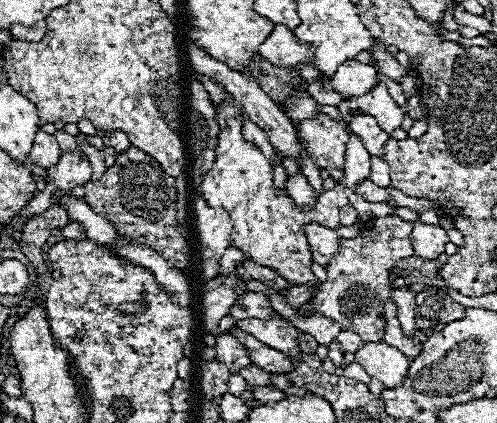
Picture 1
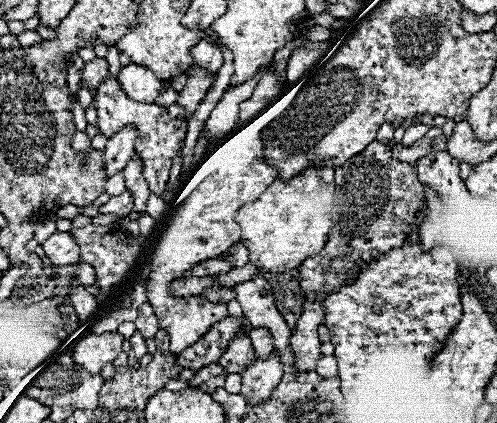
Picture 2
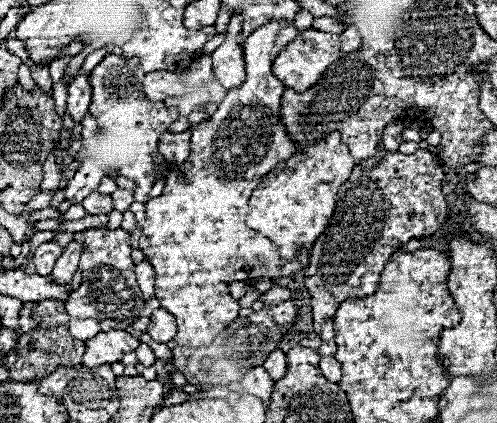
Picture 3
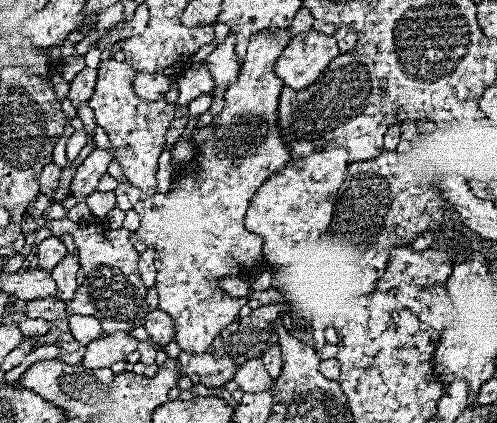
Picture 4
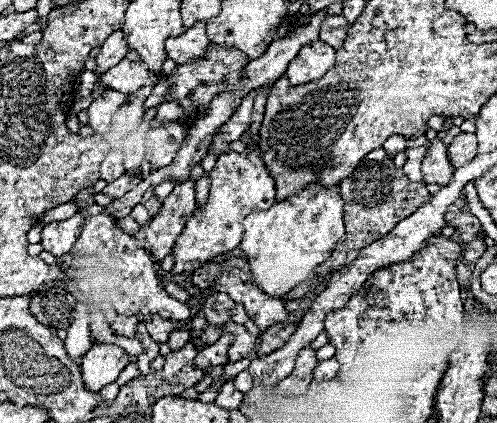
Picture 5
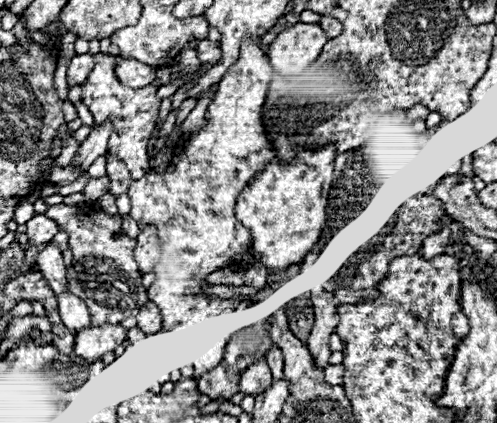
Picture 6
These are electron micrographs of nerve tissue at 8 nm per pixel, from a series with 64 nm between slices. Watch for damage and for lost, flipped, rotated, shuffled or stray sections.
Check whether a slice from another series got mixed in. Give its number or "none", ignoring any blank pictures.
none

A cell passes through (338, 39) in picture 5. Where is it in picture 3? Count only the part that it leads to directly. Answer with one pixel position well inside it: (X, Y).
(351, 40)

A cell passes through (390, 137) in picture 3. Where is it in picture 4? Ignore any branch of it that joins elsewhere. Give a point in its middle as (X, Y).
(392, 138)

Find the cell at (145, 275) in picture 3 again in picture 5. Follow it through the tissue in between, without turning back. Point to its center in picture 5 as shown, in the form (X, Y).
(162, 232)

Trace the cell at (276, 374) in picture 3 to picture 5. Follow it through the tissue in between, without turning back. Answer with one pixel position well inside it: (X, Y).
(276, 338)

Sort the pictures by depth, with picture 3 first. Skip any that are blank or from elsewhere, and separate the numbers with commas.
3, 4, 6, 2, 1, 5

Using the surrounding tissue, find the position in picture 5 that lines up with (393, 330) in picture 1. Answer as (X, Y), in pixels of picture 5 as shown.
(93, 330)

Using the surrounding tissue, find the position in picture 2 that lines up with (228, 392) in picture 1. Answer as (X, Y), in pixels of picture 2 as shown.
(241, 386)

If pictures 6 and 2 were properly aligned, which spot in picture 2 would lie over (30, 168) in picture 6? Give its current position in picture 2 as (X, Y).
(44, 183)

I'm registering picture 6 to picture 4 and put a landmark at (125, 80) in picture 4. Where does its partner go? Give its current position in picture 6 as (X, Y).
(117, 69)

